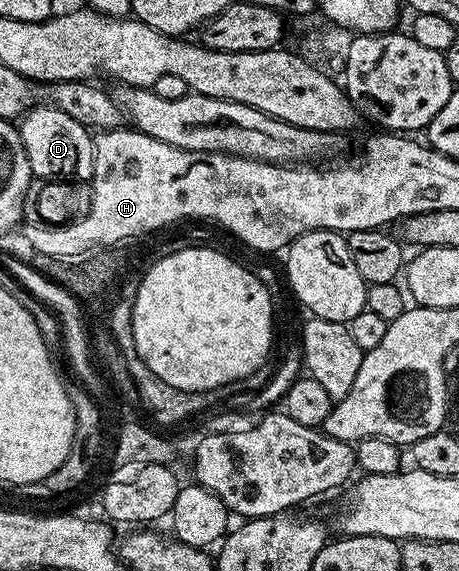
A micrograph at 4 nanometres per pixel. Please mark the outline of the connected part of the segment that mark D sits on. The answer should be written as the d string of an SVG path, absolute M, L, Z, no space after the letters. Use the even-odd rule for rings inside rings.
M47 107L29 108L18 124L22 146L26 150L26 158L32 167L33 177L44 182L50 180L91 181L96 153L93 133L74 118L70 118L70 114L66 114L61 108Z

